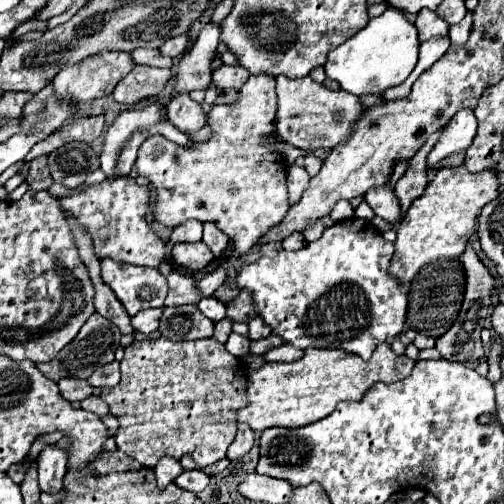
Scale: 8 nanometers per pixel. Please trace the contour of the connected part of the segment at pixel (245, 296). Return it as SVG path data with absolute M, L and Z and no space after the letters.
M240 291L240 295L226 307L228 307L226 317L232 321L250 321L250 319L258 317L258 311L254 309L254 303L252 303L252 297L248 291Z

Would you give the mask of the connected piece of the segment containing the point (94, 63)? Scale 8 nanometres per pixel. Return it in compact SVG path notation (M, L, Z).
M100 51L88 59L84 59L82 63L76 63L72 67L64 67L64 71L60 71L56 77L54 77L54 91L58 95L66 95L70 93L74 97L74 101L82 103L82 101L94 101L94 99L100 99L100 97L106 97L114 91L116 83L126 75L130 73L134 67L134 61L132 61L132 55L130 53L124 53L124 51Z

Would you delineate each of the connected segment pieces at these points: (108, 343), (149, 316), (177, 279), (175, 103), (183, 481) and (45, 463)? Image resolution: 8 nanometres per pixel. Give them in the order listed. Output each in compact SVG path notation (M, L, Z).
M94 313L86 323L84 323L84 327L80 329L80 333L76 335L76 339L72 339L72 343L68 343L52 361L48 361L48 363L36 363L36 367L38 367L38 371L44 375L44 377L48 377L48 379L52 379L52 381L60 381L60 379L64 379L64 377L76 377L76 379L88 379L94 371L96 371L96 367L102 367L102 365L106 365L106 363L112 363L114 361L114 351L118 349L118 345L120 345L120 331L118 331L118 327L112 323L112 321L108 321L108 319L104 319L102 315L98 315L98 313Z
M146 309L146 311L140 311L138 315L132 317L132 325L136 331L150 335L158 329L160 317L162 317L162 309Z
M174 269L168 277L168 295L164 301L164 307L178 307L184 303L198 303L198 289L196 289L196 277L194 275L182 275L178 269Z
M186 93L178 95L168 103L168 121L174 123L182 133L194 133L206 125L206 115L202 107L192 101Z
M194 469L194 471L184 471L176 481L178 487L182 487L184 491L192 491L192 493L200 493L202 489L208 487L210 483L210 475L206 475L202 469Z
M46 443L38 455L38 479L44 493L58 493L62 489L62 477L66 473L68 453L52 443Z

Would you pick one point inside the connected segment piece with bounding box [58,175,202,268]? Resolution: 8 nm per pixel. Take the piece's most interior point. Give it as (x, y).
(113, 212)

